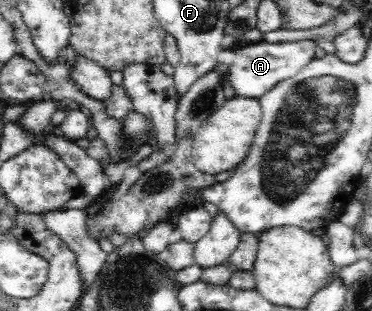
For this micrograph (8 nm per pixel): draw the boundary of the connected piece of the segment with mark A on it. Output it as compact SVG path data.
M314 39L270 43L248 43L235 51L235 59L228 68L228 84L234 87L234 96L256 98L264 95L273 85L295 76L314 58L317 43Z

